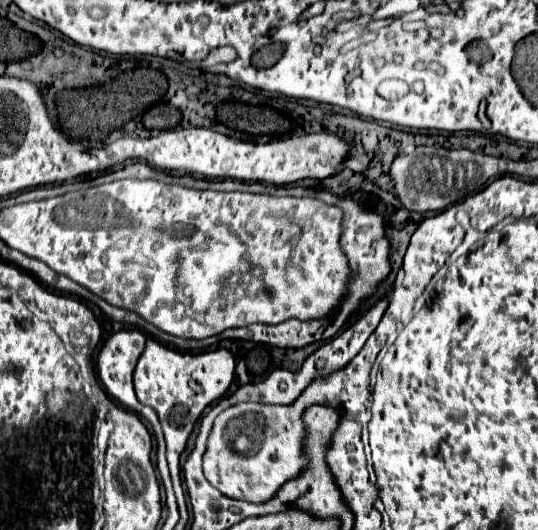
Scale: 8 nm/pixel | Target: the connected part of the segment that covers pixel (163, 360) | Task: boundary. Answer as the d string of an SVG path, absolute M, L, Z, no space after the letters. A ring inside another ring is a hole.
M148 338L146 350L134 370L134 388L142 404L152 406L158 412L162 430L166 436L166 458L176 490L180 490L180 454L208 404L222 398L234 380L236 356L228 350L214 350L202 354L180 354Z

